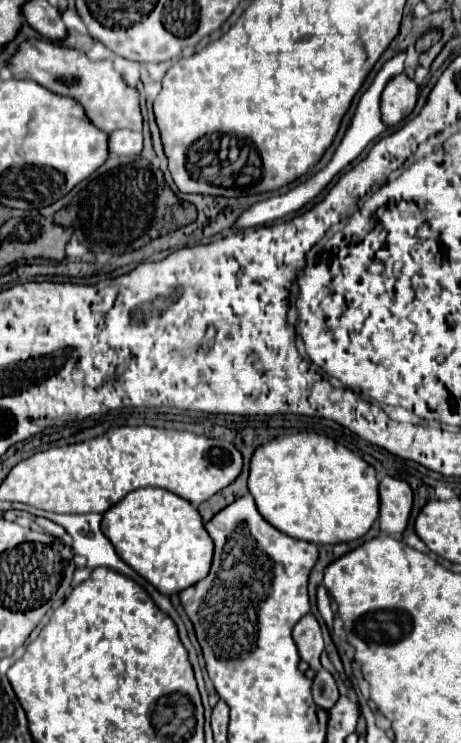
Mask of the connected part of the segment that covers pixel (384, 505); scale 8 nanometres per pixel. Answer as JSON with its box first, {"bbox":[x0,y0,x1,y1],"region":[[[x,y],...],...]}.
{"bbox":[380,477,412,535],"region":[[[384,477],[380,481],[380,529],[388,535],[402,535],[412,511],[412,489],[408,483]]]}

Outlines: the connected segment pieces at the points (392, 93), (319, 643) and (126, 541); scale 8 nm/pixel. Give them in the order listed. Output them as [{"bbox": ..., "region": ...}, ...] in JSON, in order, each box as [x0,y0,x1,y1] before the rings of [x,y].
[{"bbox":[382,73,420,127],"region":[[[406,73],[392,77],[382,93],[382,121],[392,127],[406,119],[416,107],[418,91],[420,87]]]},{"bbox":[292,613,324,665],"region":[[[312,613],[304,615],[296,623],[292,637],[300,649],[300,657],[310,665],[320,665],[320,653],[324,651],[324,641],[322,641],[322,629]]]},{"bbox":[102,487,214,595],"region":[[[144,487],[128,493],[104,513],[102,531],[112,541],[120,559],[164,595],[174,595],[196,585],[212,567],[214,545],[198,509],[166,489]]]}]

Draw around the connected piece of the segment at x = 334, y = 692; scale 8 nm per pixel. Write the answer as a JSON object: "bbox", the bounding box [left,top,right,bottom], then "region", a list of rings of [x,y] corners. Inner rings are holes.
{"bbox":[312,667,340,711],"region":[[[316,667],[318,669],[318,675],[314,679],[314,689],[312,689],[312,695],[314,695],[314,701],[316,705],[320,705],[322,709],[330,711],[332,705],[336,705],[340,693],[338,693],[338,685],[334,681],[334,677],[322,669],[322,667]]]}

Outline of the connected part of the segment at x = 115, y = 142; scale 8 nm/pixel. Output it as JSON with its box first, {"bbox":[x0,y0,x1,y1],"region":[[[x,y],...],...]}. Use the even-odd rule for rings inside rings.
{"bbox":[108,129,142,155],"region":[[[118,129],[110,135],[108,139],[108,147],[110,147],[110,153],[116,153],[116,155],[140,155],[142,153],[142,133],[136,133],[136,131],[130,131],[130,129]]]}

